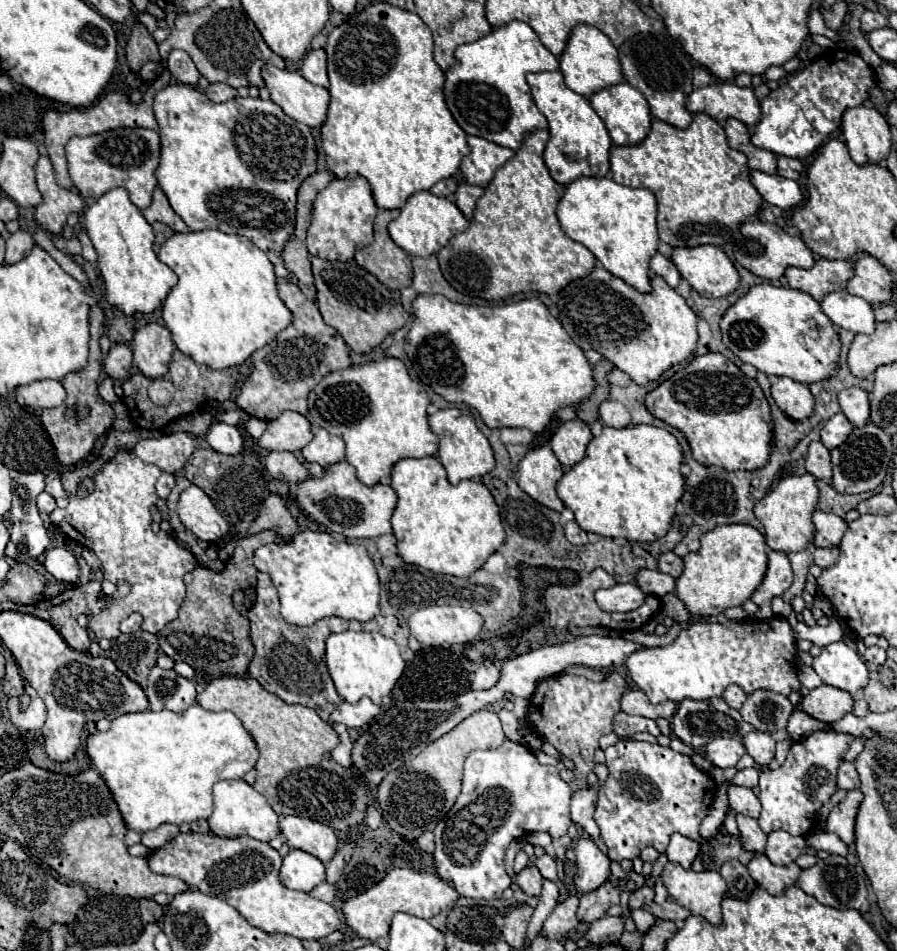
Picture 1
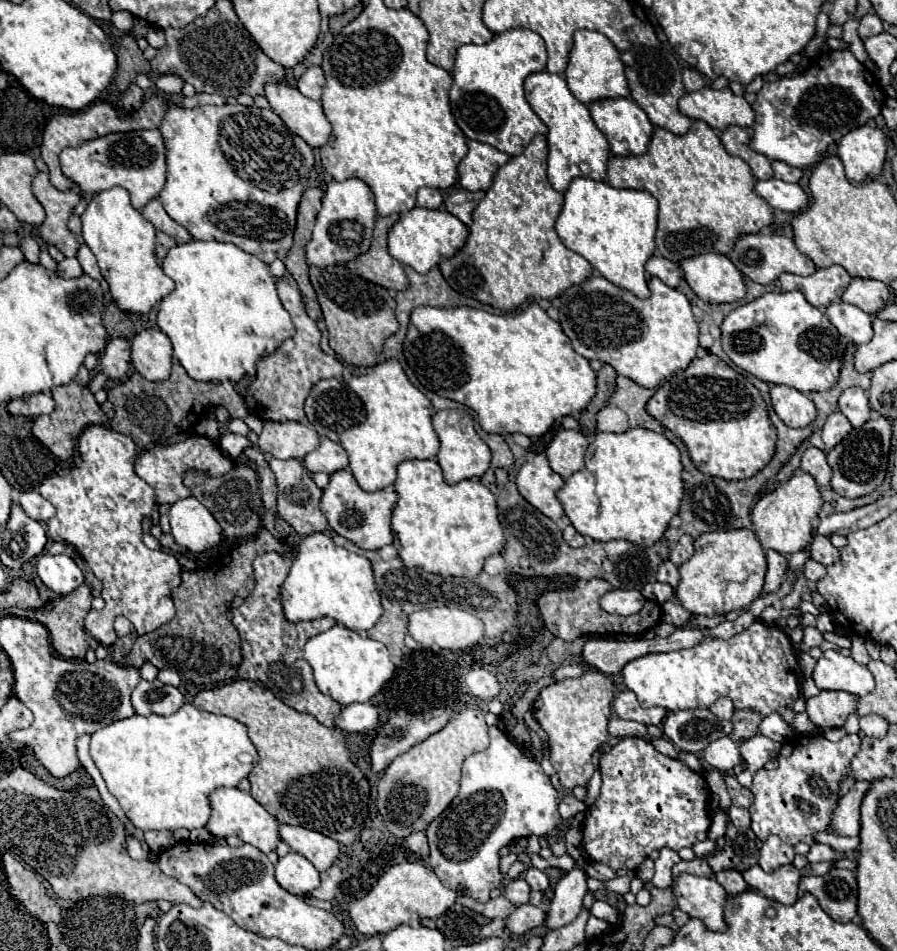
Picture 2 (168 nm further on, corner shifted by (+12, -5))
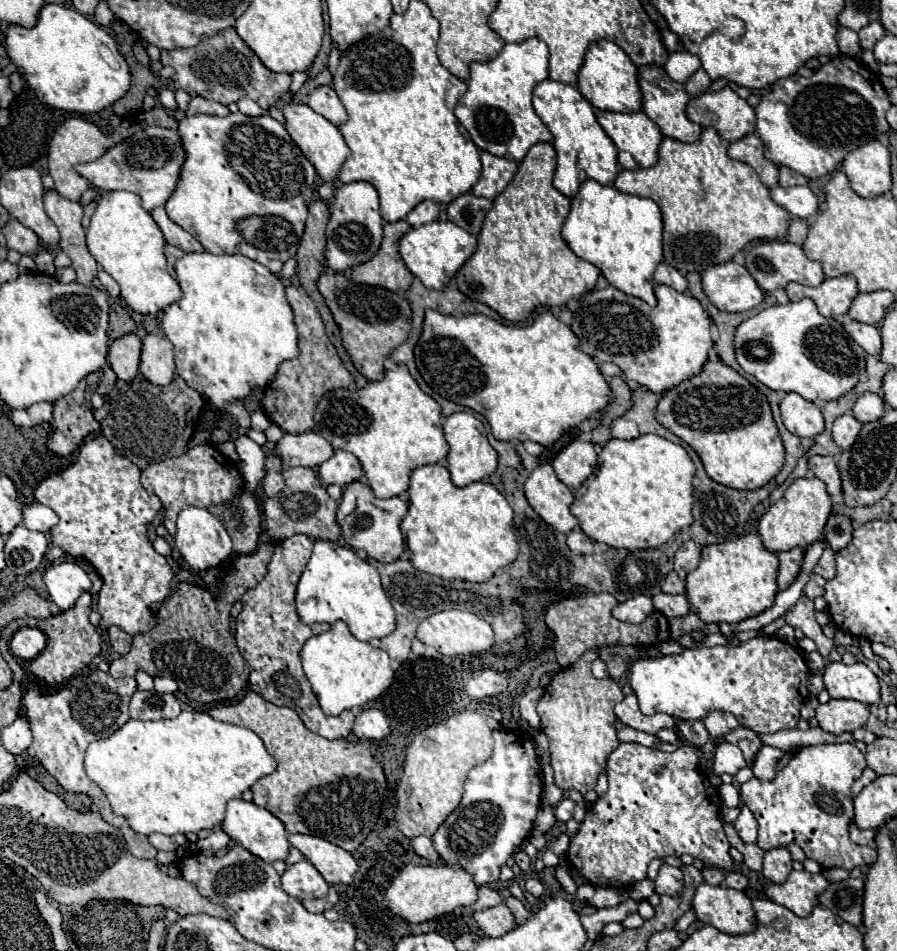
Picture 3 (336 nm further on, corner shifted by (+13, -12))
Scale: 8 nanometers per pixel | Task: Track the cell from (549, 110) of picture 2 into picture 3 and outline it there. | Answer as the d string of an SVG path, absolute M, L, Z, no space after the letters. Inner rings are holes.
M544 80L534 88L534 110L554 136L554 148L558 152L558 168L554 174L554 186L568 198L574 198L580 188L580 172L600 184L612 184L620 172L618 152L614 142L606 136L596 120L592 104L580 94L576 86L556 80Z

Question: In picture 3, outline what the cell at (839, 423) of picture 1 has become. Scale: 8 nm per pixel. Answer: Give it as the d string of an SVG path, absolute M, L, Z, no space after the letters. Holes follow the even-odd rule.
M844 414L840 418L834 420L834 426L832 426L832 438L834 442L840 446L840 448L850 448L854 444L854 440L858 438L860 434L860 428L862 424L852 416L852 414Z

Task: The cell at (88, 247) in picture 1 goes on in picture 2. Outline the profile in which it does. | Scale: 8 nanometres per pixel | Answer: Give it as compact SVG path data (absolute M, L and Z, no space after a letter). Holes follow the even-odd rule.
M83 243L83 245L79 247L79 251L77 251L77 261L81 263L83 271L85 271L89 277L93 277L93 279L97 279L97 281L103 281L101 271L99 271L99 267L97 267L97 259L95 259L95 255L91 253L91 249L89 249L85 243Z

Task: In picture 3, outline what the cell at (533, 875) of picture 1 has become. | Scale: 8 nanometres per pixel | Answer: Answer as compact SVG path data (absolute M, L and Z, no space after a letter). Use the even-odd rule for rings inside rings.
M510 896L510 898L506 900L506 906L510 908L510 912L512 912L512 916L514 916L514 922L516 922L516 926L528 920L528 916L530 916L530 912L526 910L526 906L524 906L524 904L522 904L522 902L518 900L518 898L514 898L514 896Z

